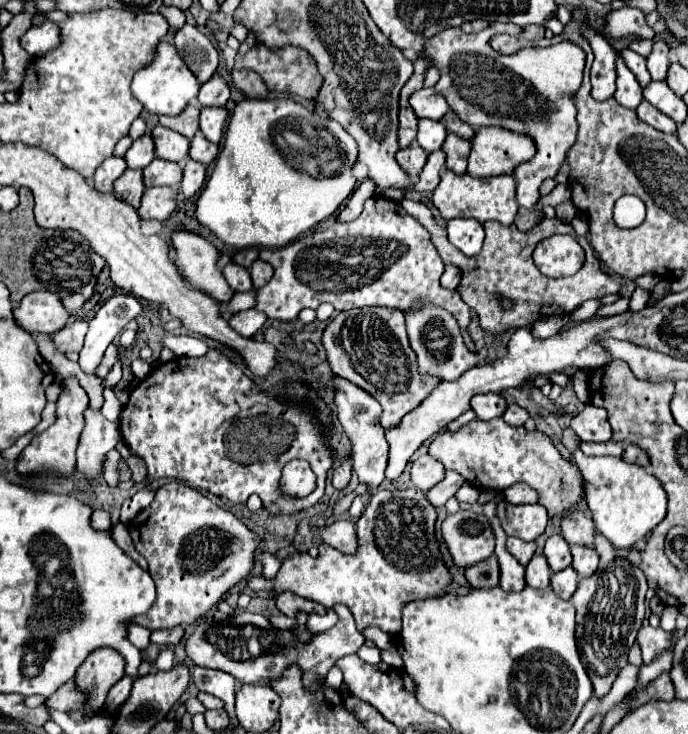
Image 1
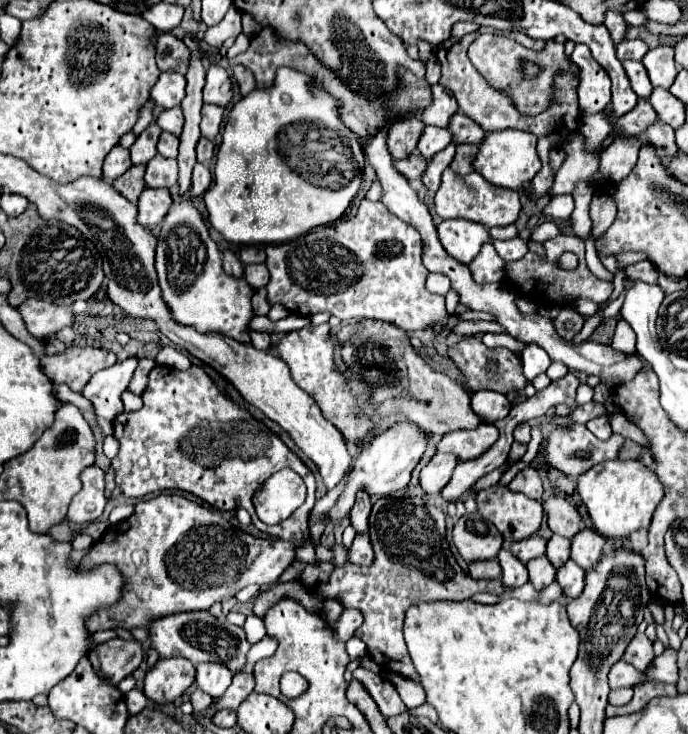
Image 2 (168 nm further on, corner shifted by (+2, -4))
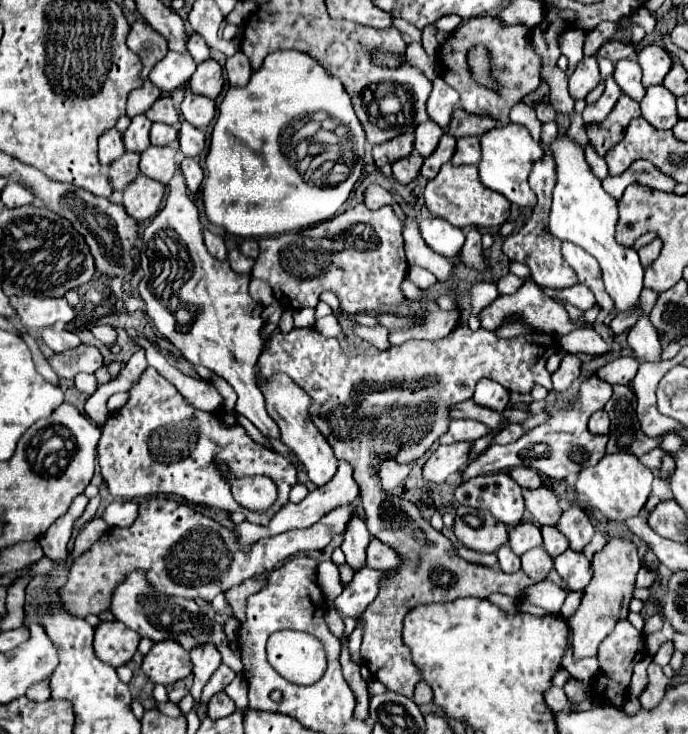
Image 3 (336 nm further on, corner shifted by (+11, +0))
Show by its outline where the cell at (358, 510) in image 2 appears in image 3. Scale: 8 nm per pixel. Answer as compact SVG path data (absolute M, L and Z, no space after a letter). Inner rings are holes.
M355 515L347 525L345 541L341 545L341 549L347 557L347 565L353 571L359 571L361 567L365 567L365 547L369 545L369 539L371 539L371 533L367 531L365 521Z

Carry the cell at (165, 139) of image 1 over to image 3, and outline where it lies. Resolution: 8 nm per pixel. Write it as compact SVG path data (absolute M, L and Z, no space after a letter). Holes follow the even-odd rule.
M153 123L151 127L151 145L171 145L177 141L177 127L165 123Z

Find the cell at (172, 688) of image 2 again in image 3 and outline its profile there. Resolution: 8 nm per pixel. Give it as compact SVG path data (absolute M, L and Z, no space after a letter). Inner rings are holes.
M161 641L151 647L143 659L143 671L153 683L173 685L193 671L189 653L173 641Z

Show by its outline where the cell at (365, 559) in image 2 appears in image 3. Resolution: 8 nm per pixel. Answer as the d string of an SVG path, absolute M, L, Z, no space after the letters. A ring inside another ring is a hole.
M371 539L367 547L367 567L371 569L399 569L403 565L403 557L393 551L389 545L381 543L379 539Z

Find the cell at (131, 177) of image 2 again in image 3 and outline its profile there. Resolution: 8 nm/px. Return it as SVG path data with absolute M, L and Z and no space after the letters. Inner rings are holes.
M123 153L121 159L109 165L109 181L115 195L121 195L123 189L139 175L139 153Z

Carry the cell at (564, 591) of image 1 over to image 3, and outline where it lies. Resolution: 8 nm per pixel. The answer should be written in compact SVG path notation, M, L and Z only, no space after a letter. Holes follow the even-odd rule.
M567 549L555 557L555 571L563 577L571 591L581 591L591 579L591 559L585 553Z

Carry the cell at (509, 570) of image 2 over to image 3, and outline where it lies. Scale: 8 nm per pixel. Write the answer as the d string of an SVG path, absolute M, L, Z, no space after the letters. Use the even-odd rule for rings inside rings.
M503 545L499 551L497 551L497 557L499 557L499 565L505 573L515 573L521 569L521 559L511 551L509 545Z

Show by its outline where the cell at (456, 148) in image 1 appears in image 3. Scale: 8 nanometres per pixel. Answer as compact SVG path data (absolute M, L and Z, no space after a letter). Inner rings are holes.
M465 137L457 141L457 151L453 155L453 165L465 165L465 163L479 163L481 159L481 141L479 137Z

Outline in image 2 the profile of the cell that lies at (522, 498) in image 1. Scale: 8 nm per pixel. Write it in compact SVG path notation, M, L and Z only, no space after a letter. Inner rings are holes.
M534 467L522 469L512 481L510 481L510 491L526 493L530 499L540 499L542 497L542 479Z

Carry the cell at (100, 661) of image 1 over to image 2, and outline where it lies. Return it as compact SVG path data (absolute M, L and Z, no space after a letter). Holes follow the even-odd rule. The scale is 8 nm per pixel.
M120 637L96 645L88 659L92 667L110 683L118 685L122 679L132 675L132 671L142 663L142 649L134 641L124 641Z

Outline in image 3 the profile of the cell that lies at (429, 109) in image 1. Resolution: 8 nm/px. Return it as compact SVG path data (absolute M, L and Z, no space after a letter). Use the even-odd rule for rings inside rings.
M441 77L433 79L433 91L431 91L431 97L427 101L429 117L439 127L447 129L451 123L451 115L453 115L457 105L459 105L459 93L453 87L449 87L447 83L443 83Z

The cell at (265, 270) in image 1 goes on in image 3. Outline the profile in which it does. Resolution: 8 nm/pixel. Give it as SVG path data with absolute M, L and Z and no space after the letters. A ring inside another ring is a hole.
M231 249L231 251L227 253L227 261L231 263L233 271L237 271L237 273L251 273L251 267L253 267L253 263L255 263L253 259L241 255L239 249Z

